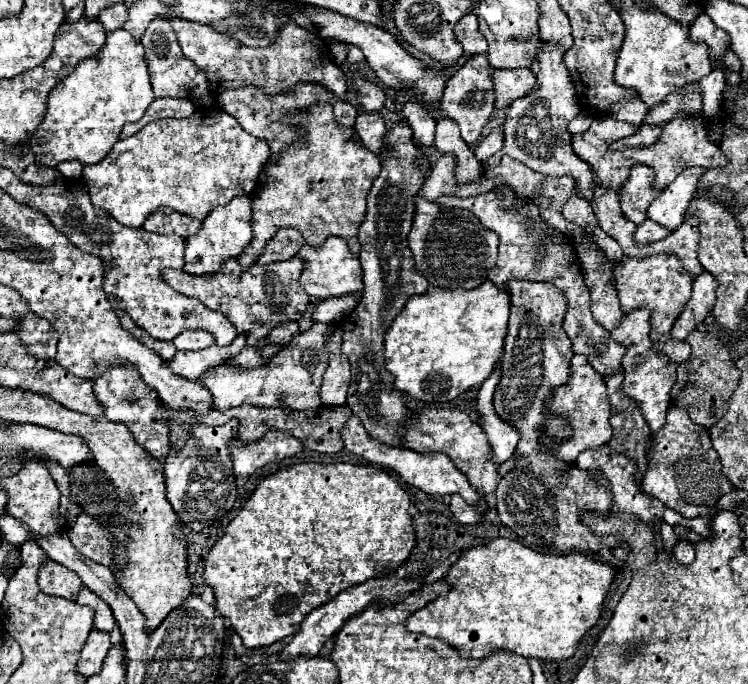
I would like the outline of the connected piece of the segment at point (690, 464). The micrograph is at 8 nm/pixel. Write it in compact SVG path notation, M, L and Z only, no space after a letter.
M670 406L666 424L652 434L642 490L648 496L658 498L666 508L672 508L684 518L708 514L724 494L732 492L732 484L728 482L728 478L724 478L722 464L716 450L712 448L708 428L694 424L686 408Z

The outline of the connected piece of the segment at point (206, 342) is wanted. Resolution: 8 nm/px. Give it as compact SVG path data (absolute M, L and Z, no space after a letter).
M182 332L172 342L178 350L200 350L212 344L212 336L208 336L206 332Z

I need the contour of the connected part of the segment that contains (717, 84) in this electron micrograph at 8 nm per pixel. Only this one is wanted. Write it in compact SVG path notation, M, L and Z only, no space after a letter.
M720 68L712 70L704 80L700 80L700 86L702 86L702 98L704 98L704 116L712 120L720 114L722 92L726 88L724 72Z

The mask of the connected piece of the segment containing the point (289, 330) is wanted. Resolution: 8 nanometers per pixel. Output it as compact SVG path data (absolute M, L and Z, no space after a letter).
M294 322L294 324L282 324L280 328L274 328L268 336L266 336L266 340L270 342L270 344L282 344L282 346L288 346L290 342L292 342L292 338L294 338L294 334L298 334L300 332L300 328L298 328L298 324Z

